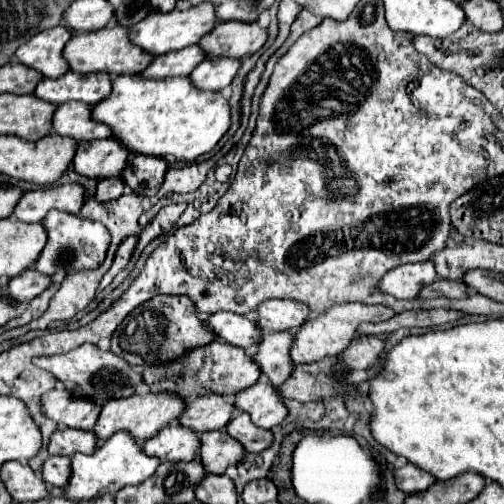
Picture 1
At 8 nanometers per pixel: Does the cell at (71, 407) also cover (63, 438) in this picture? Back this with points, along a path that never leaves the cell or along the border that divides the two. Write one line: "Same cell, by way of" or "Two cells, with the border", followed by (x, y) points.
Two cells, with the border (60, 427), (71, 427), (74, 429), (83, 429), (86, 431), (93, 430)

